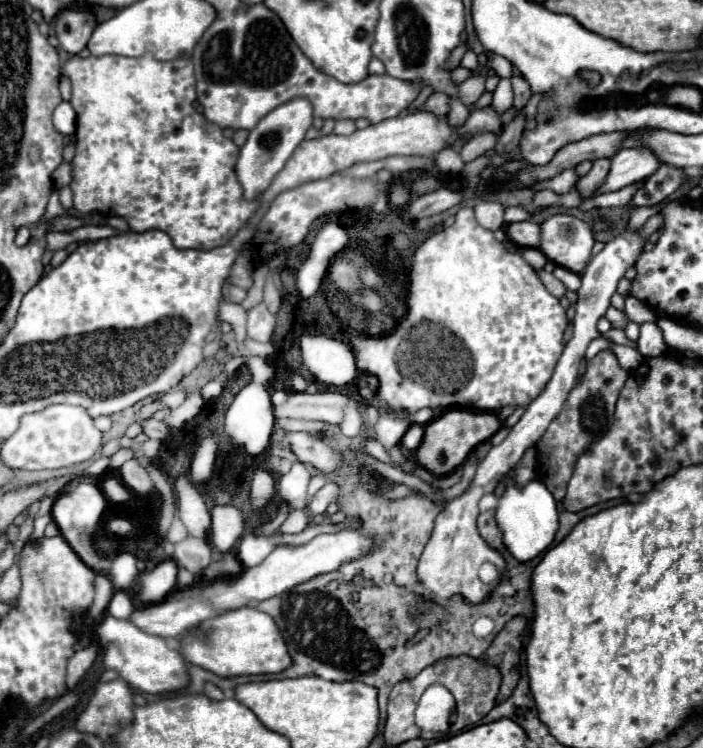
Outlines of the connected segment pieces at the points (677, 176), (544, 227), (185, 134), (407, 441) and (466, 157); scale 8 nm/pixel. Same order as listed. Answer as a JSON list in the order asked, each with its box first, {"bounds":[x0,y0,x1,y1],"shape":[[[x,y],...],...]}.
[{"bounds":[631,163,687,207],"shape":[[[663,163],[643,185],[643,189],[639,189],[631,201],[631,205],[635,207],[643,207],[643,205],[659,205],[661,201],[665,201],[667,197],[671,197],[685,181],[687,173],[685,169],[679,167],[669,167],[667,163]]]},{"bounds":[539,213,593,273],"shape":[[[561,213],[541,223],[539,251],[555,265],[573,273],[581,273],[587,267],[593,243],[591,225],[577,217]]]},{"bounds":[59,55,261,249],"shape":[[[73,55],[67,67],[61,67],[59,77],[71,81],[71,105],[77,113],[77,143],[69,187],[73,191],[73,207],[79,213],[87,215],[97,211],[105,217],[123,217],[131,231],[137,233],[151,229],[165,231],[179,249],[215,249],[229,243],[257,213],[257,207],[261,207],[261,195],[249,201],[237,183],[235,163],[239,147],[223,137],[221,129],[193,107],[197,95],[191,59],[157,61],[153,55],[137,59]]]},{"bounds":[401,423,423,451],"shape":[[[413,423],[409,429],[407,429],[407,433],[403,435],[403,439],[401,439],[401,445],[405,447],[405,449],[409,449],[409,451],[417,451],[417,447],[421,445],[421,441],[423,441],[423,425],[417,425],[417,423]]]},{"bounds":[461,131,497,163],"shape":[[[483,131],[479,133],[477,137],[473,137],[461,151],[461,159],[467,163],[467,161],[473,161],[477,159],[479,155],[491,151],[497,143],[497,133],[491,133],[491,131]]]}]

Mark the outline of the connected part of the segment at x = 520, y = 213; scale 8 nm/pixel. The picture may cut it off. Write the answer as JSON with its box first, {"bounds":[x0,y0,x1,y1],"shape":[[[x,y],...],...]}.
{"bounds":[503,207,531,225],"shape":[[[507,207],[503,219],[505,219],[505,225],[509,225],[509,223],[515,223],[515,221],[525,221],[525,219],[529,219],[529,215],[531,213],[527,213],[521,207]]]}

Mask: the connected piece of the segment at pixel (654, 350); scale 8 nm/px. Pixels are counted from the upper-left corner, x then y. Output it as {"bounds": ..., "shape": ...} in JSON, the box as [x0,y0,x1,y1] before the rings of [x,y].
{"bounds":[637,321,667,357],"shape":[[[653,321],[641,323],[641,333],[639,333],[639,339],[637,339],[637,349],[645,357],[659,357],[661,353],[667,351],[667,343],[665,343],[663,333],[661,333],[657,323],[653,323]]]}

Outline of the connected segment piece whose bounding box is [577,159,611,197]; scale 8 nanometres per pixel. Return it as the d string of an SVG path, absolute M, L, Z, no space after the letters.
M611 159L593 161L591 171L577 181L577 189L581 191L583 197L591 197L601 187L601 183L605 181L605 177L609 173L609 165L611 165Z

